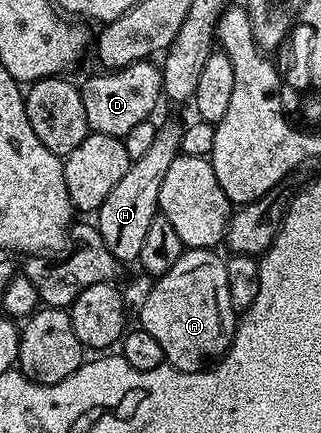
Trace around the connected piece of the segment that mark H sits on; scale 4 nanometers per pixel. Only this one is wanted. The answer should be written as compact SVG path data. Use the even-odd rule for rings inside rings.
M160 122L154 144L150 144L150 152L146 156L138 156L129 165L126 176L114 184L110 196L102 200L98 217L98 229L102 240L110 248L110 252L121 264L135 263L142 252L142 239L146 237L146 231L150 224L158 216L160 205L158 204L158 192L162 184L162 176L166 176L166 168L174 164L177 154L181 153L180 141L184 135L184 126L176 122Z

